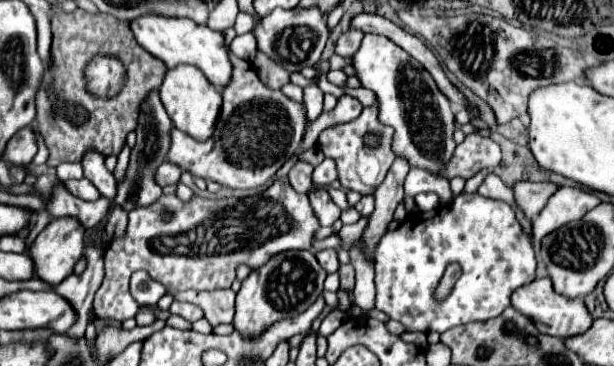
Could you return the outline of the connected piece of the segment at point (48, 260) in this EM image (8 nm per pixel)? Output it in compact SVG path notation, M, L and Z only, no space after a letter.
M53 218L29 248L29 256L33 258L33 264L37 268L35 276L43 278L49 284L59 284L69 274L73 274L73 266L79 262L79 258L83 256L83 250L85 250L85 246L83 246L85 232L87 230L83 226L79 226L77 218Z

